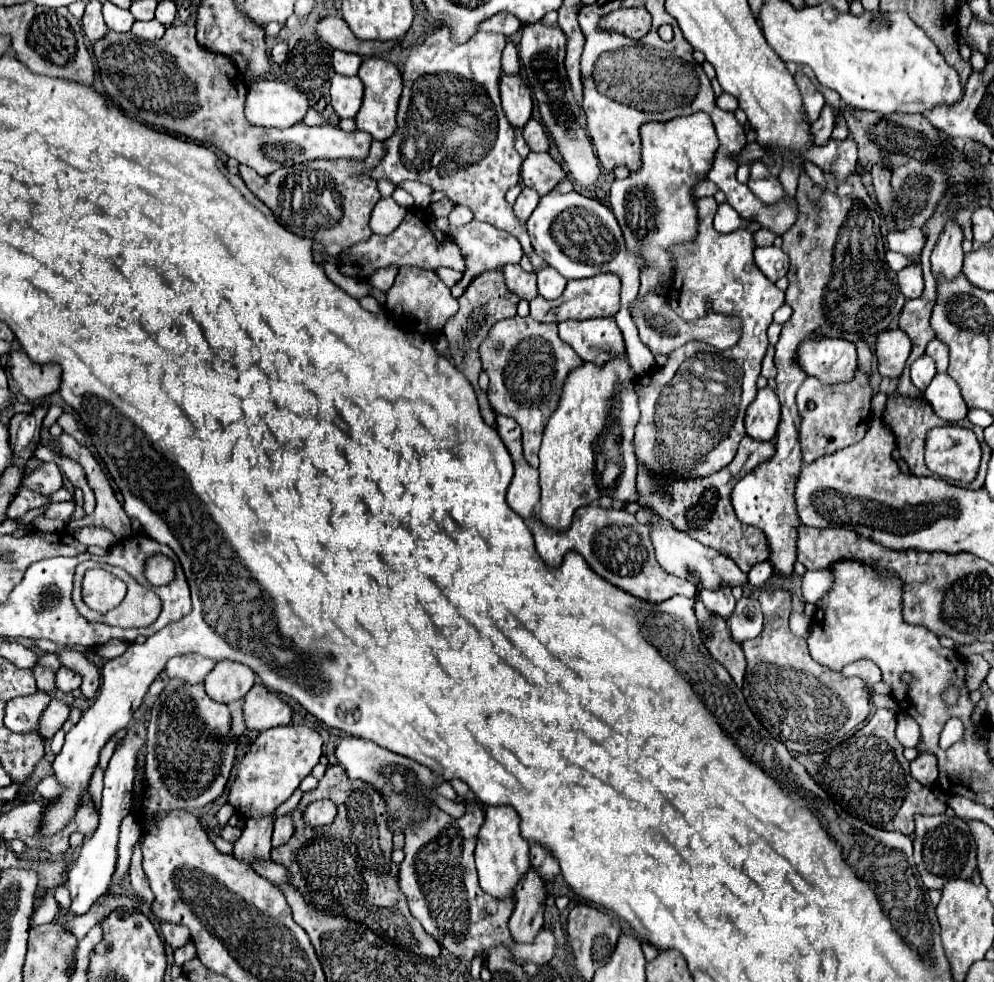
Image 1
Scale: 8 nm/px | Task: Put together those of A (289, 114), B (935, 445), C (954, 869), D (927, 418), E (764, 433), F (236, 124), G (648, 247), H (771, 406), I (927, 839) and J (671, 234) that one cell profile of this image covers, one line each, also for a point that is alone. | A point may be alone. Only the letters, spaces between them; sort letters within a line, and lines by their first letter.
A
B
C I
D
E H
F
G J

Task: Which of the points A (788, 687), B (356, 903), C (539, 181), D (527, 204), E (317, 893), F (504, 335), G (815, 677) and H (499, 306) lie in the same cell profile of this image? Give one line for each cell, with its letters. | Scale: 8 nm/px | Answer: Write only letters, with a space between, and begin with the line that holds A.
A G
B E
C
D
F
H

